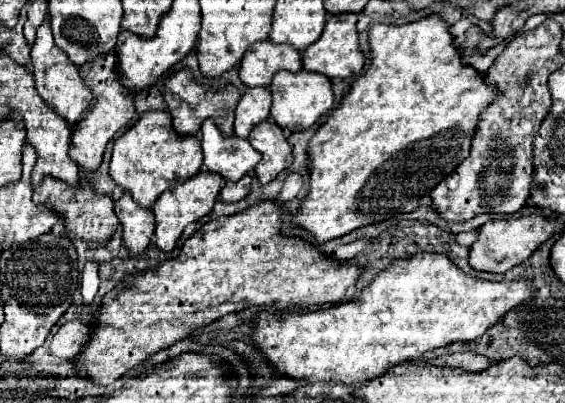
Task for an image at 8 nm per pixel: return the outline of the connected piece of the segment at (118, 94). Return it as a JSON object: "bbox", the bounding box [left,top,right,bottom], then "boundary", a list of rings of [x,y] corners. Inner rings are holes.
{"bbox":[70,52,134,172],"boundary":[[[110,52],[98,60],[86,62],[80,66],[80,78],[84,84],[92,90],[94,98],[88,110],[84,112],[82,120],[74,126],[72,134],[72,144],[70,144],[70,158],[74,160],[76,166],[94,172],[104,156],[106,144],[114,138],[114,134],[126,126],[126,122],[132,120],[134,116],[134,94],[126,90],[120,80],[118,80],[118,70],[116,70],[116,54]]]}

